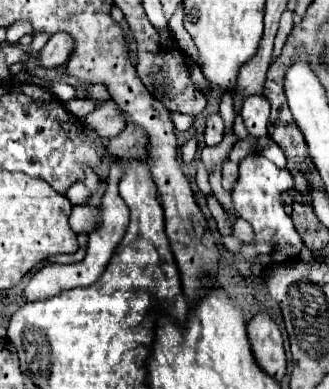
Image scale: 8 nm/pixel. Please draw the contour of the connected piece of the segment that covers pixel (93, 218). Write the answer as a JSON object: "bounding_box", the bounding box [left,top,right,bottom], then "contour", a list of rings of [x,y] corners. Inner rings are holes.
{"bounding_box":[69,204,99,232],"contour":[[[89,204],[73,206],[73,212],[69,216],[69,226],[75,232],[91,232],[97,226],[97,212],[99,208],[91,208]]]}

